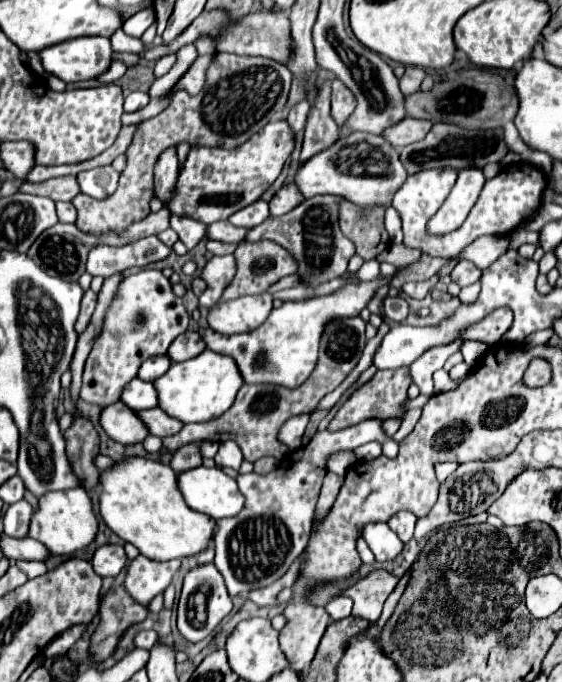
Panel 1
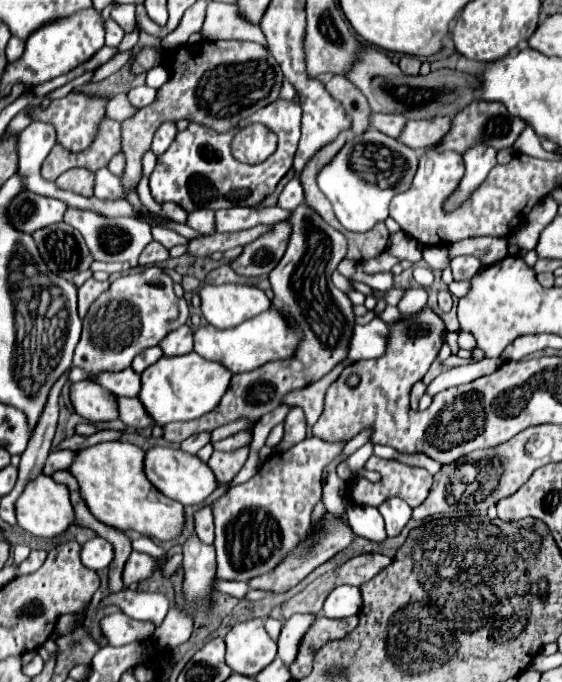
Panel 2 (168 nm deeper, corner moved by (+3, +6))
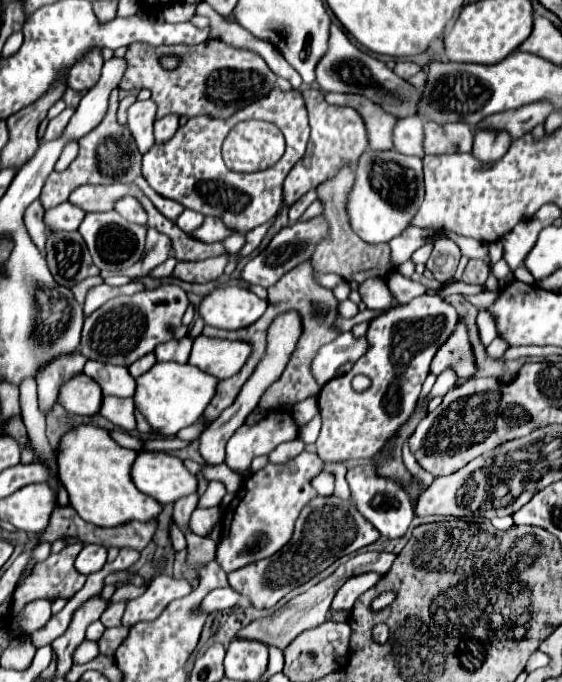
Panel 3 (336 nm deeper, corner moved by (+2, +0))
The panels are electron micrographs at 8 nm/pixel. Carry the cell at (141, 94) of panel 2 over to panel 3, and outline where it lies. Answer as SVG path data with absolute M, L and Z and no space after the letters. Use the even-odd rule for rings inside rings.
M137 100L131 108L129 108L129 130L141 150L141 154L145 154L149 150L149 146L155 144L153 138L153 122L155 122L155 112L157 112L157 104L153 100Z

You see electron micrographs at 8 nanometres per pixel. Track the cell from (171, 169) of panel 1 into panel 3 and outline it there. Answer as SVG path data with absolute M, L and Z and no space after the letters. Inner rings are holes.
M167 114L155 122L155 142L165 142L169 140L179 126L179 116L177 114Z

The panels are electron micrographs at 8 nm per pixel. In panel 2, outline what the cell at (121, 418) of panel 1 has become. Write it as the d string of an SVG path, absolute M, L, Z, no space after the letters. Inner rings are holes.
M82 380L72 384L70 388L70 398L74 410L86 418L88 422L112 422L118 420L118 398L112 396L106 388L100 388L100 384Z

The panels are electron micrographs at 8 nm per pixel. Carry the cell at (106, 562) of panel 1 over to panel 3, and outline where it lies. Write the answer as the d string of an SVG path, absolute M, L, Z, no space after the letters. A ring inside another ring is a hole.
M85 544L81 554L75 560L75 568L89 576L93 572L99 572L103 568L103 564L107 562L107 548L99 546L99 544Z

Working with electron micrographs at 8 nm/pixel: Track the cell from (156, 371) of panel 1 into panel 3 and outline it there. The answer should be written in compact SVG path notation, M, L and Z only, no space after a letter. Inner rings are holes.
M145 354L145 358L139 358L137 362L133 362L133 364L129 366L129 374L131 374L133 378L139 378L139 376L145 374L155 362L157 362L155 354Z

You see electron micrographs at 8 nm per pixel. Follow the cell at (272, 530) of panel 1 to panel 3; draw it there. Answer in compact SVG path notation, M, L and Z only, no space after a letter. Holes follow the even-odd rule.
M301 452L297 458L285 464L267 464L263 470L247 478L243 490L239 490L239 494L229 504L233 518L231 524L223 528L221 542L217 544L217 562L225 572L267 558L289 542L301 508L315 496L311 478L317 476L321 468L323 468L323 460L317 454ZM259 494L261 500L265 500L265 508L251 508L257 504Z

